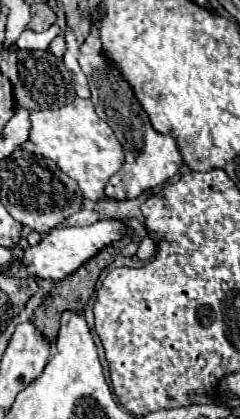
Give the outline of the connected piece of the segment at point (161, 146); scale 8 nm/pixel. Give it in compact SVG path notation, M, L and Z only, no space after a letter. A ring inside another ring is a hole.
M94 21L90 35L86 37L86 41L80 47L78 61L80 61L82 71L88 75L88 83L92 89L92 103L96 107L102 105L104 119L112 127L116 139L122 143L122 149L126 155L122 169L116 175L112 175L106 185L106 197L118 199L118 201L134 199L134 197L142 195L146 189L154 189L154 187L166 183L170 177L174 177L182 165L182 155L180 155L178 145L172 137L154 131L146 111L136 101L136 95L132 93L132 87L128 85L128 81L124 81L124 77L120 75L116 65L112 65L112 61L108 61L108 57L104 57L104 47L102 47L98 29L100 29L100 23Z

